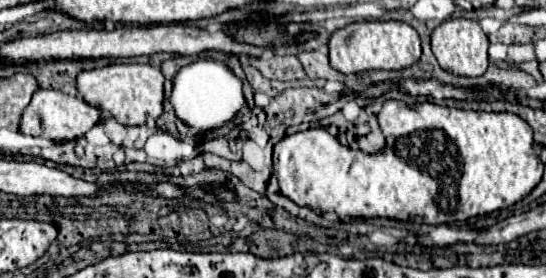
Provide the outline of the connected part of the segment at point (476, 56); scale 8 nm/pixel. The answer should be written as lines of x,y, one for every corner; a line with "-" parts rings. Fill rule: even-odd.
457,18
457,20
441,22
431,34
431,48
433,48
433,54
439,62
439,66
451,74
481,76
481,74
485,74
485,70
489,66
489,54
487,54
489,38
481,30
477,20

